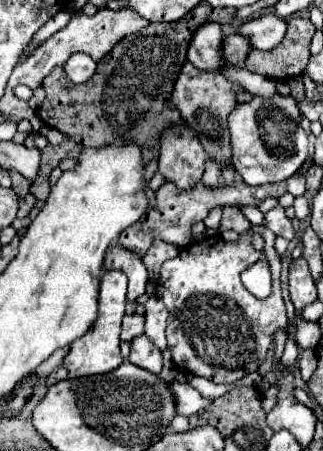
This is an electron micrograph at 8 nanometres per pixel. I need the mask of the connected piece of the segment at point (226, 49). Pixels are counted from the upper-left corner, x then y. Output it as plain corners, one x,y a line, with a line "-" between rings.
233,34
233,36
223,38
221,54
225,54
225,62
229,62
229,64
241,66
245,62
249,50
251,50
251,46
241,34

